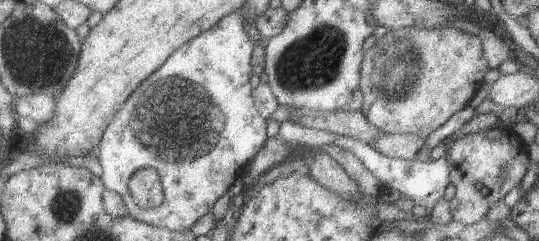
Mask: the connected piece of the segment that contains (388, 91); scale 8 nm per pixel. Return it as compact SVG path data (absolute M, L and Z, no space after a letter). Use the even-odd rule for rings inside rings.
M403 27L388 29L382 41L366 52L362 87L367 102L364 113L368 119L386 134L410 134L428 137L438 127L444 125L456 111L469 105L474 94L484 83L486 73L491 70L484 55L481 39L456 27Z

